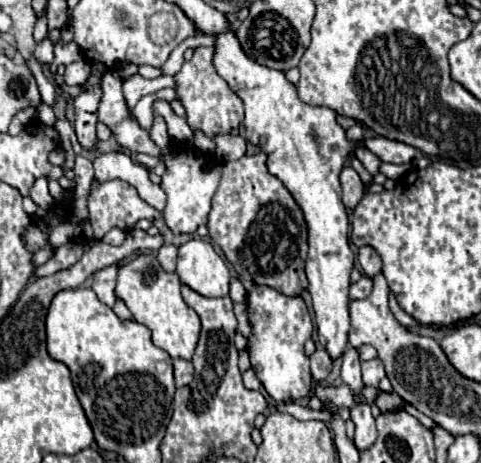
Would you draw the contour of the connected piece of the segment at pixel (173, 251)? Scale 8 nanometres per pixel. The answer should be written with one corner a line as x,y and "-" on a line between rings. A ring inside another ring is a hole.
163,245
163,247
159,249
157,261
161,263
161,267
163,267
167,273
173,273
173,271
175,271
175,261
177,261
177,247
175,247
175,245

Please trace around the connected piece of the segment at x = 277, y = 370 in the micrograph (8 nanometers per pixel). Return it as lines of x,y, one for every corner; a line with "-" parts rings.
255,285
247,297
251,335
247,339
247,349
251,355
251,367
257,379
263,383
265,391
279,403
289,403
305,399
311,395
313,379
309,373
309,357
303,353
303,343
311,337
313,321
309,309
301,297
285,297
283,293

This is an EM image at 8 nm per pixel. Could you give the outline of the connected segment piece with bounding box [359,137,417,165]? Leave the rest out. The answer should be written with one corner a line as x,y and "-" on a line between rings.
375,137
375,139
367,139
367,141
359,141
359,145
367,147
369,151
373,151
381,161
385,163
411,163
417,149
401,143
401,141
391,141
385,137

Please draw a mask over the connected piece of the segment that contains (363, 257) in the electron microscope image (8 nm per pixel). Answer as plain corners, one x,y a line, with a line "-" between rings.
371,245
359,247
357,259
359,259
359,265
363,267
363,271
365,271
369,277
375,277
375,275
381,271
381,257
379,257
379,253
377,253

